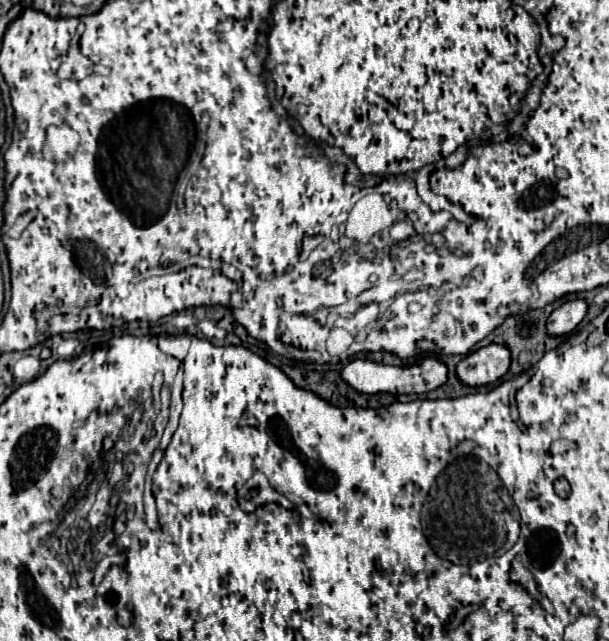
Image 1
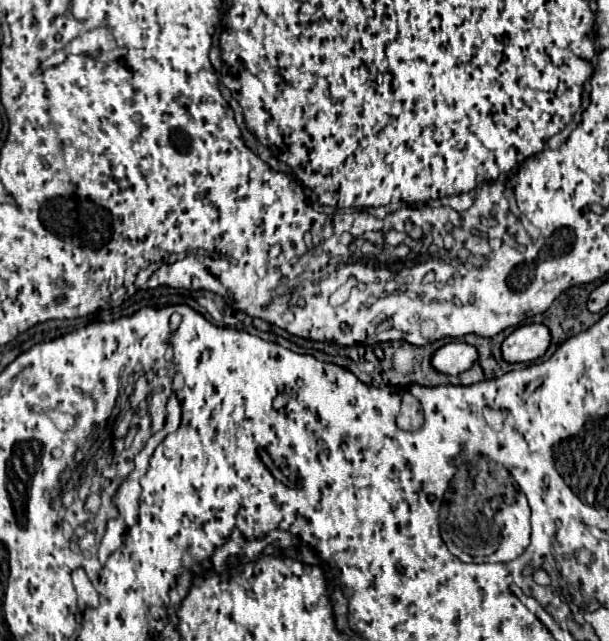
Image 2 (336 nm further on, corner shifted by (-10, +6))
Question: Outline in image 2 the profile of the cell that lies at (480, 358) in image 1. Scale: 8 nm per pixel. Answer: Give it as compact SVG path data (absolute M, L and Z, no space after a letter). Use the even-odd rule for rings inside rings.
M531 323L517 327L501 345L503 359L507 363L525 363L525 361L535 361L545 355L549 347L551 335L547 333L545 325Z

